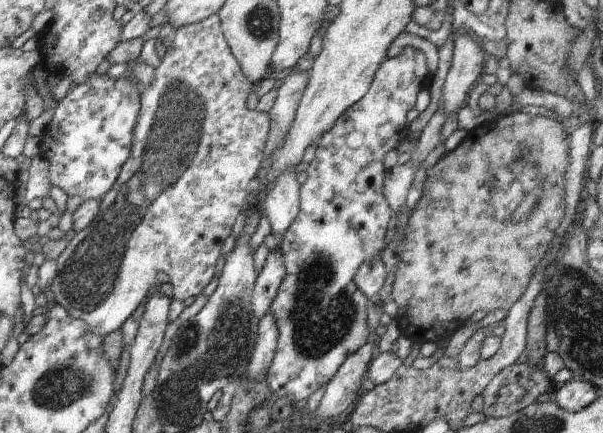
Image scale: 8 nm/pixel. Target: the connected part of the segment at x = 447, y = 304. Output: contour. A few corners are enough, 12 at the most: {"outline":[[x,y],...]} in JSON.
{"outline":[[492,116],[425,169],[390,301],[413,343],[508,311],[570,136]]}

